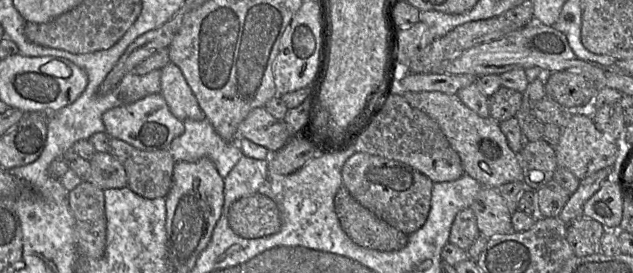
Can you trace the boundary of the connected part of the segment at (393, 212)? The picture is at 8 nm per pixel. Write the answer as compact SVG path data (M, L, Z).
M356 152L346 160L341 173L343 186L352 197L391 226L410 235L425 224L434 182L410 165Z

